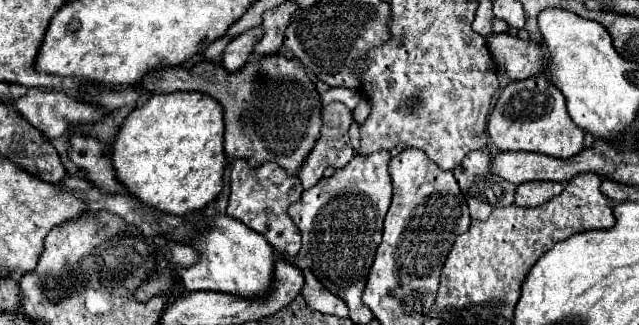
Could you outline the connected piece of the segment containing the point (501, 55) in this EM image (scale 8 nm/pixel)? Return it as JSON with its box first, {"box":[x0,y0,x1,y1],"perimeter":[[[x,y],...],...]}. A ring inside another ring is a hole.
{"box":[486,33,544,81],"perimeter":[[[494,33],[492,37],[486,37],[486,43],[498,69],[506,71],[512,81],[528,79],[540,73],[540,57],[544,57],[544,53],[538,43],[522,41],[508,33]]]}

